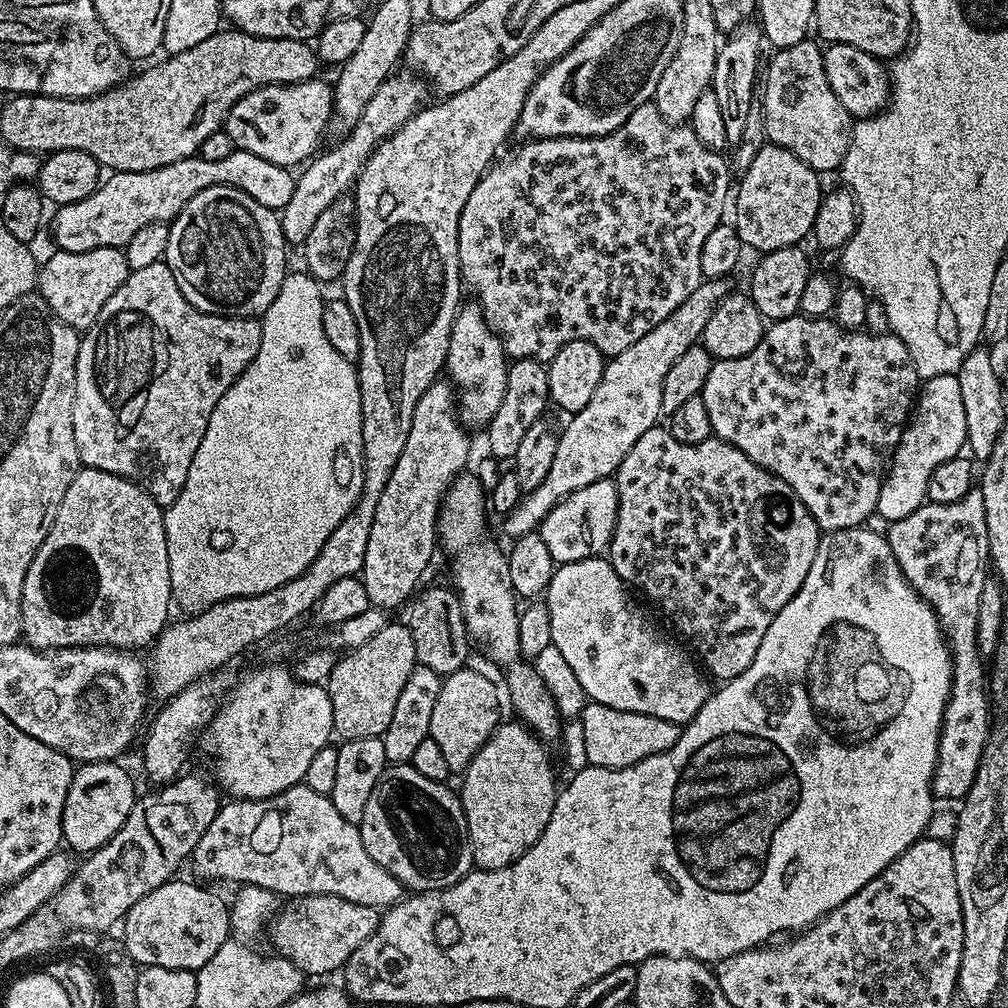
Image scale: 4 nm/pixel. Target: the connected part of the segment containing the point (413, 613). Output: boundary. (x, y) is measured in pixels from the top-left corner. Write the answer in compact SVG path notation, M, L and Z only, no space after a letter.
M451 587L426 588L411 601L410 607L407 609L409 612L406 623L414 638L417 664L430 666L430 670L434 670L443 678L449 676L451 672L457 672L459 668L463 668L469 663L470 641L462 606L455 591Z

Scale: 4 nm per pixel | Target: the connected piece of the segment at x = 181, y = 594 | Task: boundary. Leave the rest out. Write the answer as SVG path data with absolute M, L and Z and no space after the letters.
M299 270L289 271L284 277L282 286L278 290L278 294L274 298L274 302L270 302L270 306L262 313L262 346L258 346L258 354L254 358L254 362L250 362L250 366L246 366L246 370L236 379L230 386L230 390L226 390L226 394L222 394L222 398L218 398L218 406L214 406L214 414L210 414L210 422L206 426L206 434L202 434L202 442L198 446L198 450L194 454L194 462L190 462L190 474L186 478L186 486L182 486L182 494L178 494L176 501L164 509L164 525L166 526L166 550L170 554L170 582L172 583L172 598L175 607L181 608L181 613L195 614L205 612L207 608L213 608L218 602L229 600L230 598L238 598L239 596L253 596L254 594L266 594L266 590L274 590L274 586L282 586L282 582L290 582L290 578L298 578L298 574L302 574L306 570L306 566L310 566L310 562L314 562L314 558L318 558L318 550L322 550L322 546L326 546L326 538L330 538L334 526L338 526L338 522L342 522L342 518L346 518L346 514L350 514L350 510L358 502L360 491L362 490L362 482L364 481L364 447L362 446L362 398L360 397L360 379L356 373L357 365L353 361L342 358L342 354L338 354L338 350L334 350L334 346L330 346L330 338L326 338L326 330L322 326L322 318L324 317L324 306L326 303L326 295L322 289L321 281L308 275L307 271Z

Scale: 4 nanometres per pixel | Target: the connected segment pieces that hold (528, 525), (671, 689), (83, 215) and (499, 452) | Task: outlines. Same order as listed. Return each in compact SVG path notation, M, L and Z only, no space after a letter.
M701 279L694 294L690 294L690 298L686 298L670 318L662 318L650 334L638 338L634 346L626 346L622 354L605 363L598 390L594 390L590 402L586 402L582 410L571 413L569 420L572 421L556 437L558 450L554 450L550 474L542 478L542 486L521 495L518 506L503 517L508 538L537 531L546 514L550 514L550 510L554 510L554 506L574 490L582 490L582 486L590 486L590 482L615 477L622 458L630 454L634 442L638 442L646 430L657 427L659 420L656 419L662 416L662 382L666 374L670 374L670 366L674 366L674 362L678 362L678 358L682 358L682 354L703 337L710 314L714 314L718 302L730 295L728 283L727 279Z
M591 556L578 562L559 565L550 578L546 593L552 644L566 658L567 665L574 670L575 677L582 684L589 701L613 707L614 710L666 718L666 722L683 726L693 720L698 710L702 710L702 706L708 701L709 681L702 675L697 661L683 647L680 649L674 641L667 640L632 605L628 595L629 589L620 581L614 566L607 558Z
M234 150L218 162L206 162L199 155L145 172L112 172L94 194L86 199L59 205L52 220L55 247L62 252L85 252L99 248L124 248L147 224L163 224L176 216L202 190L210 186L230 186L242 190L256 202L278 212L283 210L296 185L289 168L267 162L250 151Z
M530 358L512 360L506 374L506 394L502 394L502 406L498 406L498 414L494 414L486 429L487 451L501 462L511 461L518 454L518 445L522 443L526 430L542 419L544 407L549 407L549 404L547 367L541 361Z

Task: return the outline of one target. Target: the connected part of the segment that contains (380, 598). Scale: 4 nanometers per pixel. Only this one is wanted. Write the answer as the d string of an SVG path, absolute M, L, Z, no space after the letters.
M438 378L428 387L426 394L418 398L418 406L414 406L414 422L410 422L406 446L398 457L398 466L394 466L394 474L390 474L390 482L386 482L386 490L382 490L382 498L378 498L378 506L374 510L374 526L370 530L370 542L366 545L364 568L359 575L371 607L403 609L421 587L420 579L423 578L432 555L438 552L440 505L444 502L449 486L467 469L464 468L468 464L467 435L469 433L458 415L457 393L447 379Z

